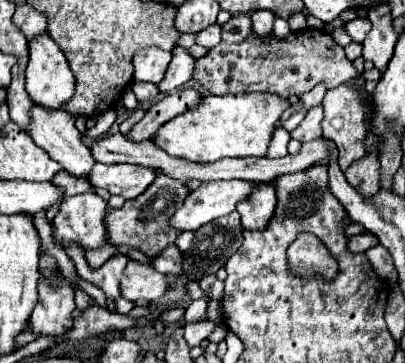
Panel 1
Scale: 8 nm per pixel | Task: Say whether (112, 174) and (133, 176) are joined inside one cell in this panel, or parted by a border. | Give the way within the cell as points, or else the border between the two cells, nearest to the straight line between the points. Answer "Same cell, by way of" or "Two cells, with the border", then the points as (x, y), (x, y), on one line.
Same cell, by way of (122, 178)

